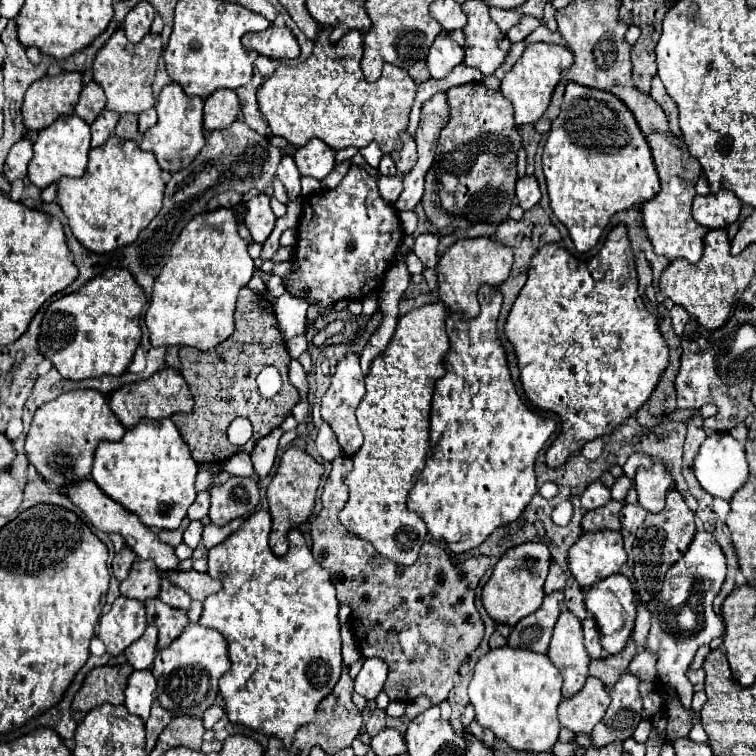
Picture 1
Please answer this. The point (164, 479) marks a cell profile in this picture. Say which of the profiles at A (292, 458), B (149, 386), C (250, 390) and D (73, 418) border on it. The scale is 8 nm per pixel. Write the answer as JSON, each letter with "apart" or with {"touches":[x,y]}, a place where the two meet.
{"A":"apart","B":{"touches":[148,418]},"C":{"touches":[184,441]},"D":{"touches":[97,446]}}

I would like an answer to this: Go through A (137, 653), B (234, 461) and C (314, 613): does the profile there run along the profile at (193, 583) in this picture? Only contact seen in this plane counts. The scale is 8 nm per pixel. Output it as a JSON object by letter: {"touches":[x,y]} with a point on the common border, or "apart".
{"A":"apart","B":"apart","C":{"touches":[218,580]}}

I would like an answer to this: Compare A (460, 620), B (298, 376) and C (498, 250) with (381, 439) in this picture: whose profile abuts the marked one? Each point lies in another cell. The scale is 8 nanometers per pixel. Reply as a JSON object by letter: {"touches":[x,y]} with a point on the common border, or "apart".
{"A":{"touches":[367,540]},"B":"apart","C":{"touches":[444,305]}}

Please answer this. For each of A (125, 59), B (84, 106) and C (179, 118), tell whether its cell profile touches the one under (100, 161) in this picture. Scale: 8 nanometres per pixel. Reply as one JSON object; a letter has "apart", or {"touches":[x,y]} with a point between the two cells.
{"A":"apart","B":"apart","C":{"touches":[153,153]}}

